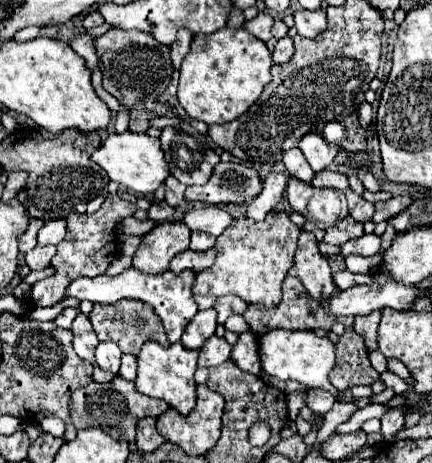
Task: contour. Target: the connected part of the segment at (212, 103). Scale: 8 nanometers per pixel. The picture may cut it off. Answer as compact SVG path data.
M224 27L210 35L194 35L190 53L180 67L178 101L192 119L222 125L240 117L256 103L256 97L260 97L264 85L270 81L270 67L272 57L268 47L254 35L248 35L244 27Z

